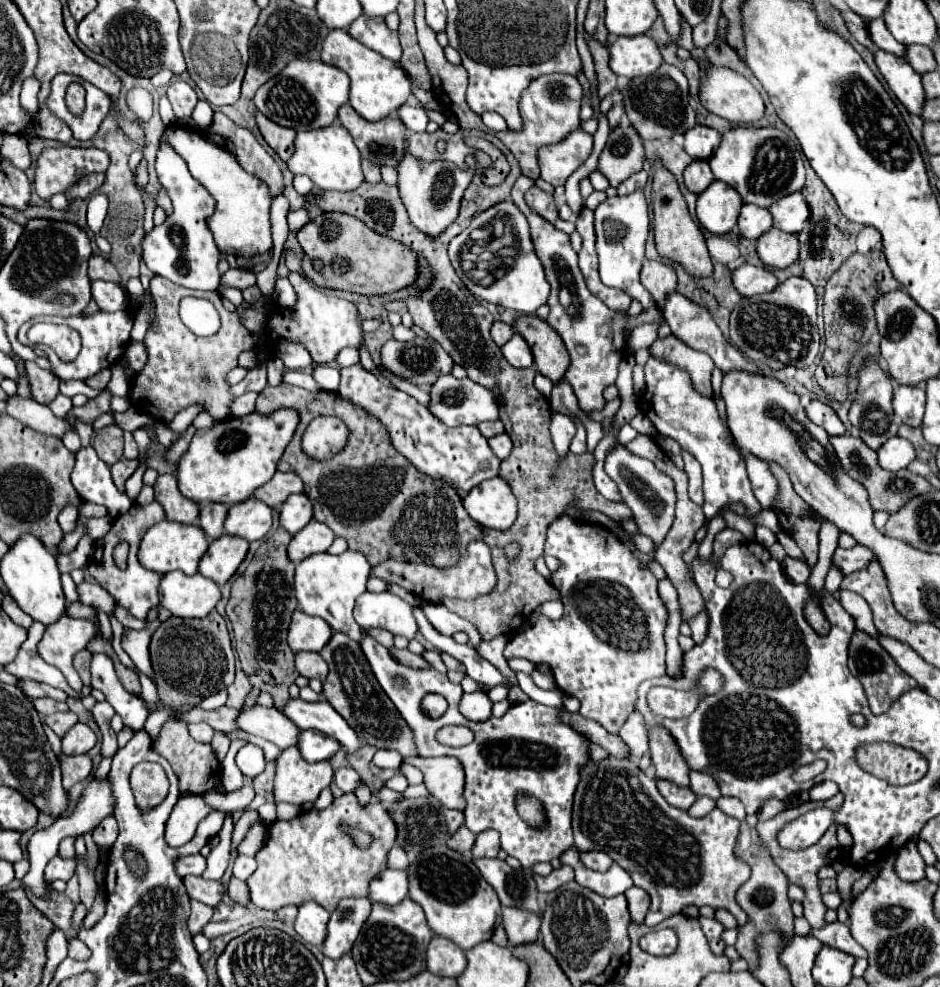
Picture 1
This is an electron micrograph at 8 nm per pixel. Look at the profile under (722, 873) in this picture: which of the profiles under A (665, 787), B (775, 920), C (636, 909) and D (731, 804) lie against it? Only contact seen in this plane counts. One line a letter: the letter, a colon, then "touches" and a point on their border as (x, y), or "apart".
A: touches (667, 801)
B: touches (747, 878)
C: touches (650, 899)
D: touches (727, 814)

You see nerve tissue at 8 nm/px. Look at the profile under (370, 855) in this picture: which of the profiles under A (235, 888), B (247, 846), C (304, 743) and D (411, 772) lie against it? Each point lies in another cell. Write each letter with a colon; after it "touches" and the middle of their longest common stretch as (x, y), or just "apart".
A: touches (248, 892)
B: touches (264, 843)
C: apart
D: apart

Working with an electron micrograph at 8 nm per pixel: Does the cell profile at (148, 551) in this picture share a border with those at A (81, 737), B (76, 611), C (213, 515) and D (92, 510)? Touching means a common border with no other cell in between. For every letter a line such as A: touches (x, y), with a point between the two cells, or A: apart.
A: apart
B: apart
C: touches (203, 532)
D: apart

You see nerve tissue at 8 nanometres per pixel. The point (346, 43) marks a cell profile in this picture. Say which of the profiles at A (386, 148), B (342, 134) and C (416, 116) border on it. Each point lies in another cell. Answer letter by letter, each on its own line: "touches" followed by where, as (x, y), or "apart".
A: touches (364, 117)
B: apart
C: touches (404, 103)

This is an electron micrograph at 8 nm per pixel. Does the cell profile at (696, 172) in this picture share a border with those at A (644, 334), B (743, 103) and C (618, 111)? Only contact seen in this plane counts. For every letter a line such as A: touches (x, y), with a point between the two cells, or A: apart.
A: apart
B: apart
C: apart

